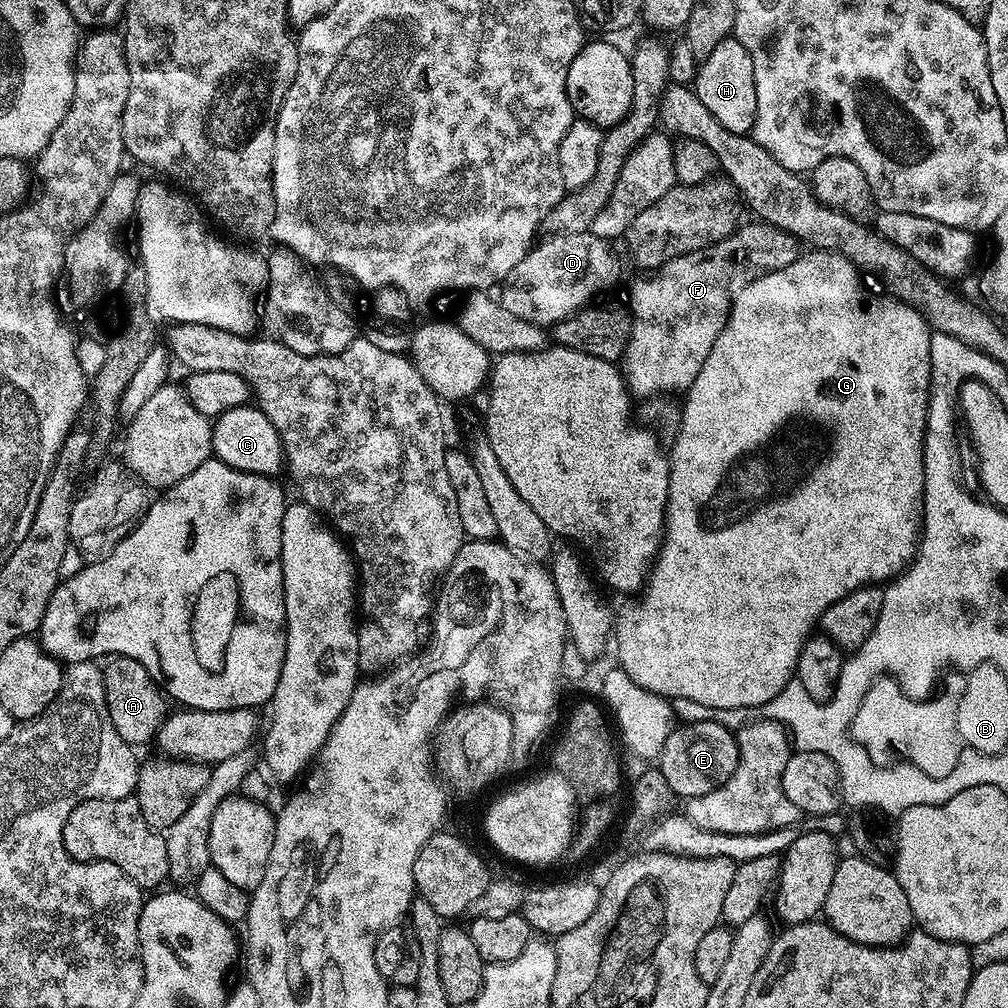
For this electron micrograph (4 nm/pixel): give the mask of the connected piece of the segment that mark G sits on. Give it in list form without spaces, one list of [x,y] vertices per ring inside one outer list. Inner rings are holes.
[[[808,250],[794,262],[790,262],[790,266],[782,266],[782,270],[774,270],[770,274],[750,282],[750,286],[746,286],[737,294],[726,326],[722,330],[722,334],[718,334],[718,342],[714,342],[702,370],[698,370],[698,378],[694,378],[694,382],[689,386],[682,400],[678,438],[672,443],[670,449],[666,531],[654,563],[646,576],[646,583],[642,588],[644,597],[637,604],[630,605],[621,616],[619,613],[614,620],[614,648],[616,644],[616,656],[620,659],[617,660],[618,666],[626,674],[630,674],[630,678],[634,678],[634,682],[638,682],[638,686],[642,686],[659,696],[666,696],[671,701],[678,698],[690,698],[690,702],[698,702],[713,710],[719,710],[719,708],[763,709],[788,685],[789,680],[795,677],[796,663],[802,654],[802,646],[813,635],[814,629],[820,623],[820,616],[826,609],[834,606],[834,602],[838,602],[838,598],[846,598],[846,594],[850,594],[854,590],[880,586],[885,582],[895,580],[916,557],[924,519],[924,431],[926,430],[926,410],[928,409],[930,342],[933,331],[922,318],[922,314],[918,314],[913,308],[902,302],[893,300],[887,294],[875,296],[874,293],[867,292],[860,279],[862,276],[858,269],[846,258],[842,258],[838,252]]]

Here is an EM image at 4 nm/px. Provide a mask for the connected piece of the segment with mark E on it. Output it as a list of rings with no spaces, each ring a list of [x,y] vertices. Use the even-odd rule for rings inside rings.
[[[713,718],[706,722],[681,723],[673,727],[670,738],[666,738],[658,767],[666,778],[667,785],[679,798],[693,800],[702,794],[710,794],[710,790],[722,786],[722,782],[734,774],[740,757],[738,742],[733,729],[719,724],[718,720]]]

